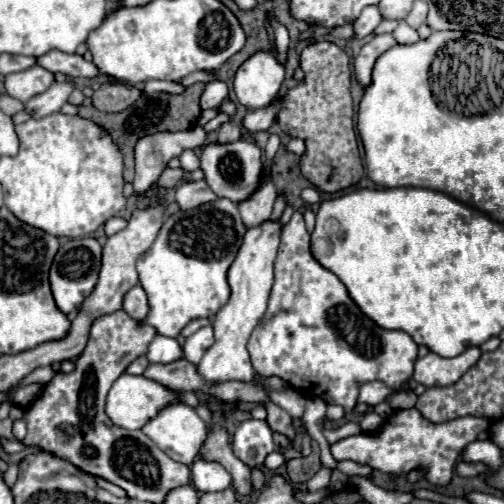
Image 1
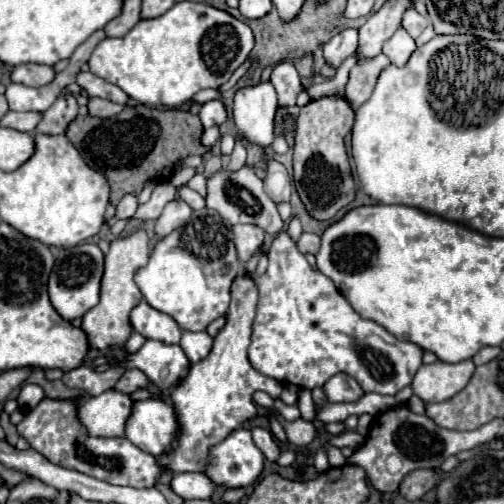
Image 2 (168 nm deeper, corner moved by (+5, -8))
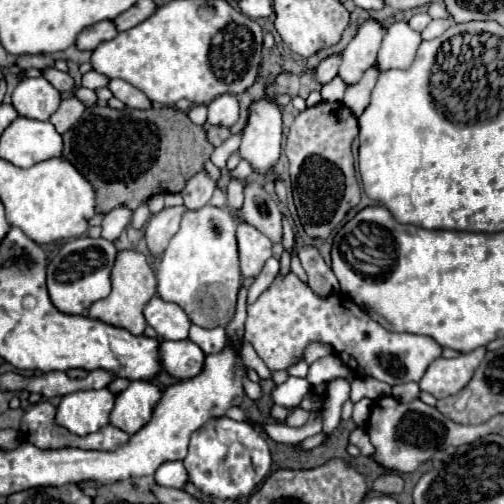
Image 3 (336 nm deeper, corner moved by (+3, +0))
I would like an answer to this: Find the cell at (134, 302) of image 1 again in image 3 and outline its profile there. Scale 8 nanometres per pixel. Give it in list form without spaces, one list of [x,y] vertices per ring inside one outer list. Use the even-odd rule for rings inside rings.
[[[153,296],[143,310],[149,326],[155,328],[159,340],[185,340],[191,328],[191,320],[181,306]]]

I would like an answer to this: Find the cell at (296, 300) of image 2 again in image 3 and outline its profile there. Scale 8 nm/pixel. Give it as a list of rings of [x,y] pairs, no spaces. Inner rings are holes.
[[[295,274],[277,276],[273,284],[247,306],[245,342],[249,342],[259,358],[271,372],[285,370],[289,364],[303,356],[305,346],[311,342],[325,342],[333,352],[357,374],[371,376],[391,386],[405,382],[419,382],[427,372],[429,364],[441,356],[441,346],[429,336],[397,334],[385,330],[365,310],[343,294],[329,298],[317,298],[307,284]],[[401,376],[401,380],[399,380]]]

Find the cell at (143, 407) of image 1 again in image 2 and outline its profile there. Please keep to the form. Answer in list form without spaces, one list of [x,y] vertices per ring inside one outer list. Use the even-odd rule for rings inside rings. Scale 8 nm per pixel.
[[[107,390],[87,398],[79,406],[79,420],[91,436],[125,436],[125,422],[131,416],[133,400],[129,394]]]

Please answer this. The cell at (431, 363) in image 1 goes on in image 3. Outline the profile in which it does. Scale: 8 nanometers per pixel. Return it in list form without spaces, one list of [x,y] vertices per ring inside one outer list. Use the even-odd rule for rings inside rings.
[[[485,348],[461,354],[457,358],[437,358],[421,378],[421,390],[433,394],[435,398],[445,398],[457,394],[473,378],[473,372],[481,364]]]

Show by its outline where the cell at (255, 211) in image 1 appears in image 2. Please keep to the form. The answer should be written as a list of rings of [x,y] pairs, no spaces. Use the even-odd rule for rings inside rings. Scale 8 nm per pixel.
[[[237,224],[233,226],[235,234],[235,246],[241,262],[247,262],[251,254],[263,244],[263,228],[255,228],[255,224]]]

